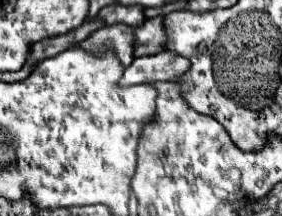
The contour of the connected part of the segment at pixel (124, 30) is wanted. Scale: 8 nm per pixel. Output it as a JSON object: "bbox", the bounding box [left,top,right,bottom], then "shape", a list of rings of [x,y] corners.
{"bbox":[81,24,135,66],"shape":[[[127,24],[103,26],[101,30],[93,32],[87,40],[81,42],[81,46],[91,52],[101,54],[105,50],[113,50],[123,66],[129,66],[133,62],[133,44],[135,44],[135,30]]]}

